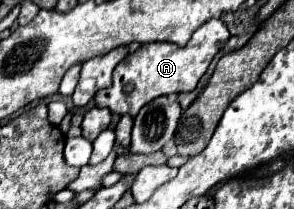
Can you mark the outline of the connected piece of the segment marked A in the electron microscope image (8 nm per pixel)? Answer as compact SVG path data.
M212 18L192 34L190 42L184 48L176 44L168 44L168 42L144 44L140 50L136 50L134 54L128 54L114 68L112 86L98 90L94 96L94 102L98 108L108 108L116 114L128 114L134 118L144 104L152 102L158 96L192 92L198 86L204 72L208 70L212 58L226 44L228 38L230 38L228 28L220 20Z

